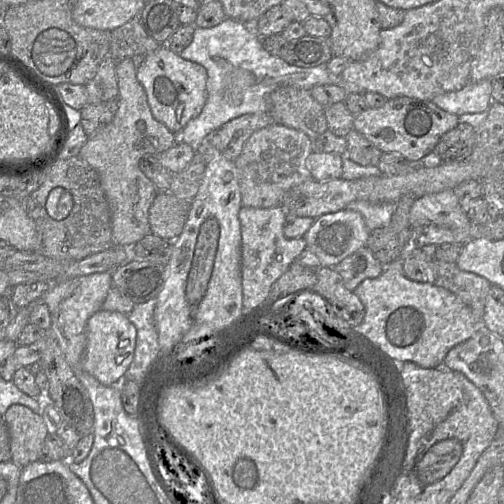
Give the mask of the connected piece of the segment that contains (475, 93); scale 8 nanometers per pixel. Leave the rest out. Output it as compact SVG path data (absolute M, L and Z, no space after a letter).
M484 79L476 83L469 82L461 90L438 95L432 101L440 109L457 116L482 113L492 103L491 92L491 79Z

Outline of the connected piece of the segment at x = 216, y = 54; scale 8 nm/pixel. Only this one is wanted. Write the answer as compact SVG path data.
M225 17L212 28L195 27L193 40L180 54L182 58L201 64L207 70L208 98L201 113L191 119L177 134L177 142L189 144L195 152L203 139L225 123L242 115L267 112L267 96L279 86L291 85L305 90L314 86L339 83L339 76L327 70L327 64L316 67L289 65L268 53L252 24Z

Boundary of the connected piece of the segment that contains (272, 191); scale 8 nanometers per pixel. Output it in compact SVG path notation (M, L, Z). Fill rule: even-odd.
M273 123L255 131L235 160L242 205L254 208L281 206L289 189L312 178L307 166L311 152L311 139L299 130Z

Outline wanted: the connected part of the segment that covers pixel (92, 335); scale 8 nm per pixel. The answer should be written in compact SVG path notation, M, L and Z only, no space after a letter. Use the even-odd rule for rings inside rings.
M103 309L97 311L87 322L87 343L82 355L82 369L105 386L116 384L134 359L136 337L136 327L128 315Z

